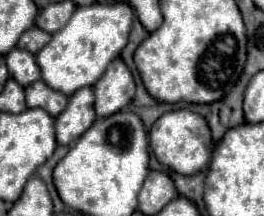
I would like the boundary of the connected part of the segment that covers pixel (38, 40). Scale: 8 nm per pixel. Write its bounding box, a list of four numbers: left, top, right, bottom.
[18,26,50,54]

